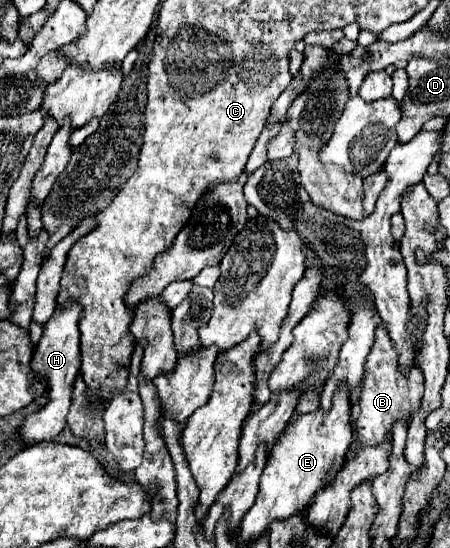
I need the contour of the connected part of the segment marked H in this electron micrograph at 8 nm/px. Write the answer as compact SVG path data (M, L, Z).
M69 300L69 302L63 304L61 310L55 310L53 316L43 326L43 336L41 336L41 340L37 344L37 350L35 350L35 356L33 356L33 372L37 372L47 382L49 404L45 408L41 408L39 412L31 414L23 422L23 428L21 428L19 434L27 444L53 440L65 428L65 418L67 418L69 404L71 404L73 382L75 382L75 378L79 374L79 366L81 366L79 328L77 328L81 316L83 316L81 304Z

